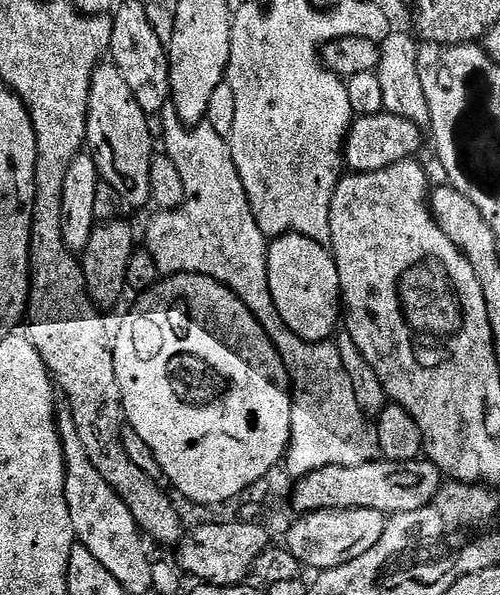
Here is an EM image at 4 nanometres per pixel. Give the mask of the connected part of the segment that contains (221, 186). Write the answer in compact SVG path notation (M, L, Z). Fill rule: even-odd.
M174 122L174 125L167 128L164 134L164 148L166 150L169 164L174 167L174 172L178 174L179 179L183 181L185 201L182 205L174 210L162 210L158 212L154 219L146 226L146 246L150 249L150 258L158 265L159 275L173 276L175 274L203 274L209 278L215 278L216 281L227 286L227 288L237 296L241 302L256 316L256 320L264 328L264 332L272 340L272 344L278 349L278 354L282 358L282 363L286 365L286 373L289 374L292 383L292 432L290 433L290 447L286 449L285 458L290 462L290 468L297 475L297 479L303 478L308 472L312 472L316 468L324 468L325 466L355 466L356 464L364 464L365 462L373 462L379 457L378 449L378 431L372 425L371 419L360 408L360 404L356 404L356 392L352 388L352 380L348 376L348 372L344 368L344 364L340 360L340 352L337 345L333 341L325 342L306 342L300 336L296 336L284 324L284 320L278 314L278 309L274 306L274 301L270 295L268 288L268 276L266 275L266 252L268 249L267 235L256 224L256 220L252 216L252 208L248 204L248 196L244 192L244 184L240 180L240 172L236 168L236 164L232 160L232 152L230 151L229 141L222 137L214 130L209 128L201 128L198 126L188 127Z

